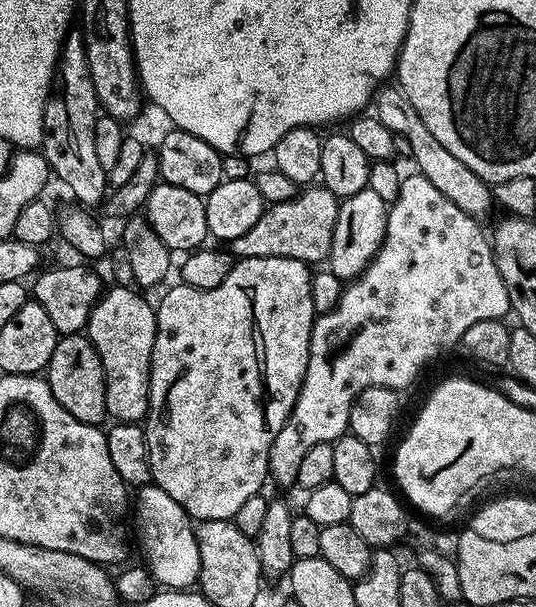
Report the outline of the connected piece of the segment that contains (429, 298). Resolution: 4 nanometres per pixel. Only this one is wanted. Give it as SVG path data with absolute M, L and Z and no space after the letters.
M411 172L403 178L399 195L390 203L387 212L385 240L360 274L343 287L341 300L329 312L318 315L311 329L309 364L291 409L287 423L277 432L269 456L269 474L279 486L295 486L297 468L305 452L317 444L333 443L348 433L349 412L353 400L370 386L388 386L390 390L403 389L450 346L458 347L465 328L473 328L477 320L500 320L508 317L511 305L509 292L501 280L495 263L492 243L483 235L476 219L461 212L445 192L433 188L424 174Z

